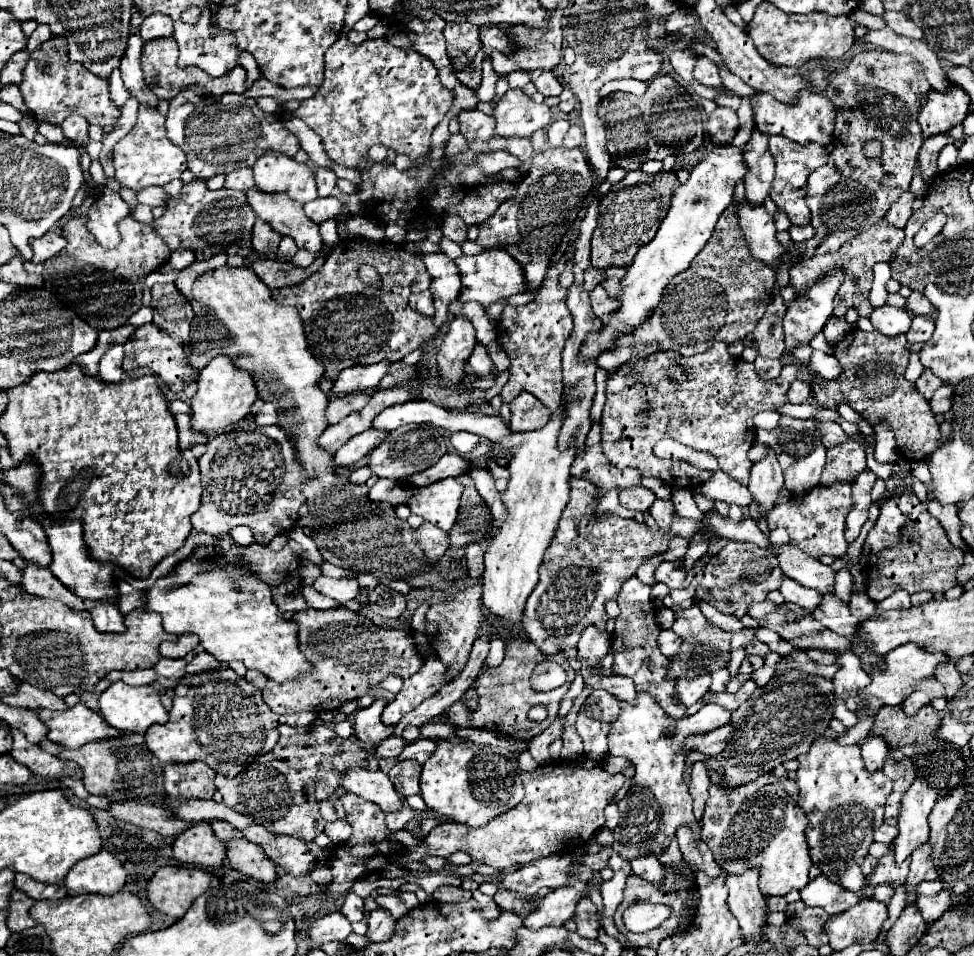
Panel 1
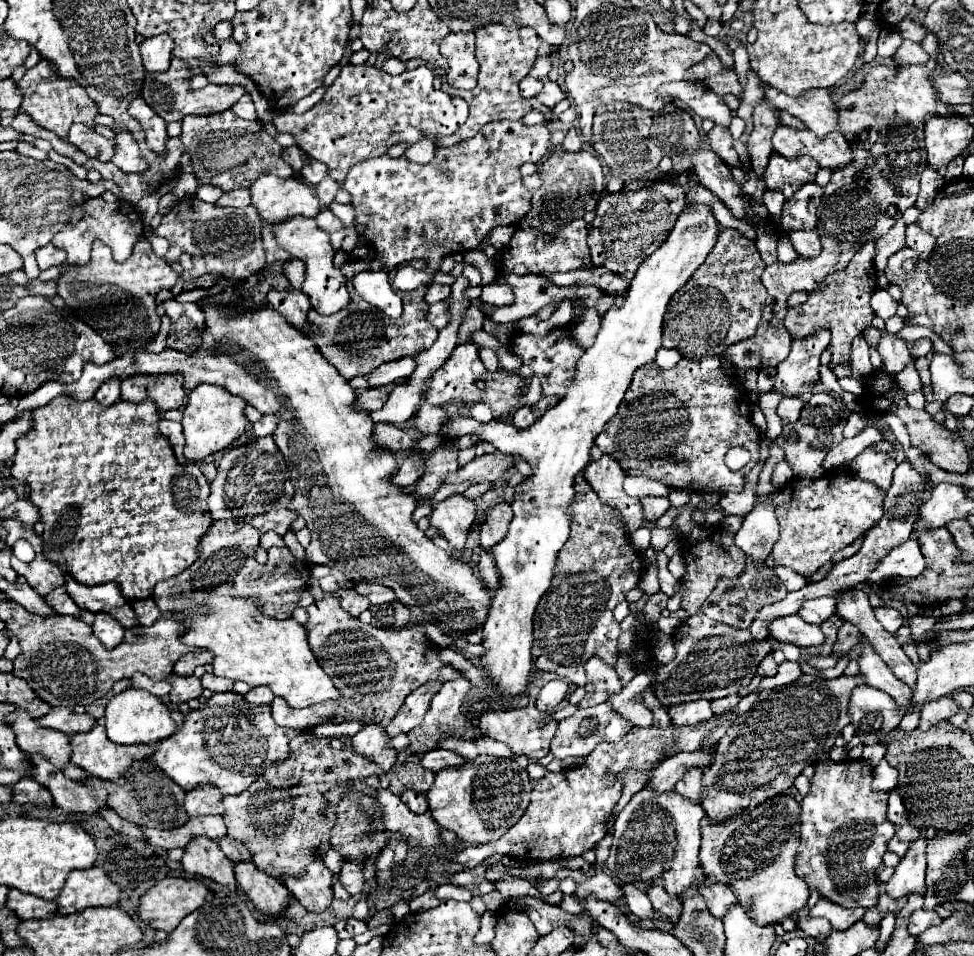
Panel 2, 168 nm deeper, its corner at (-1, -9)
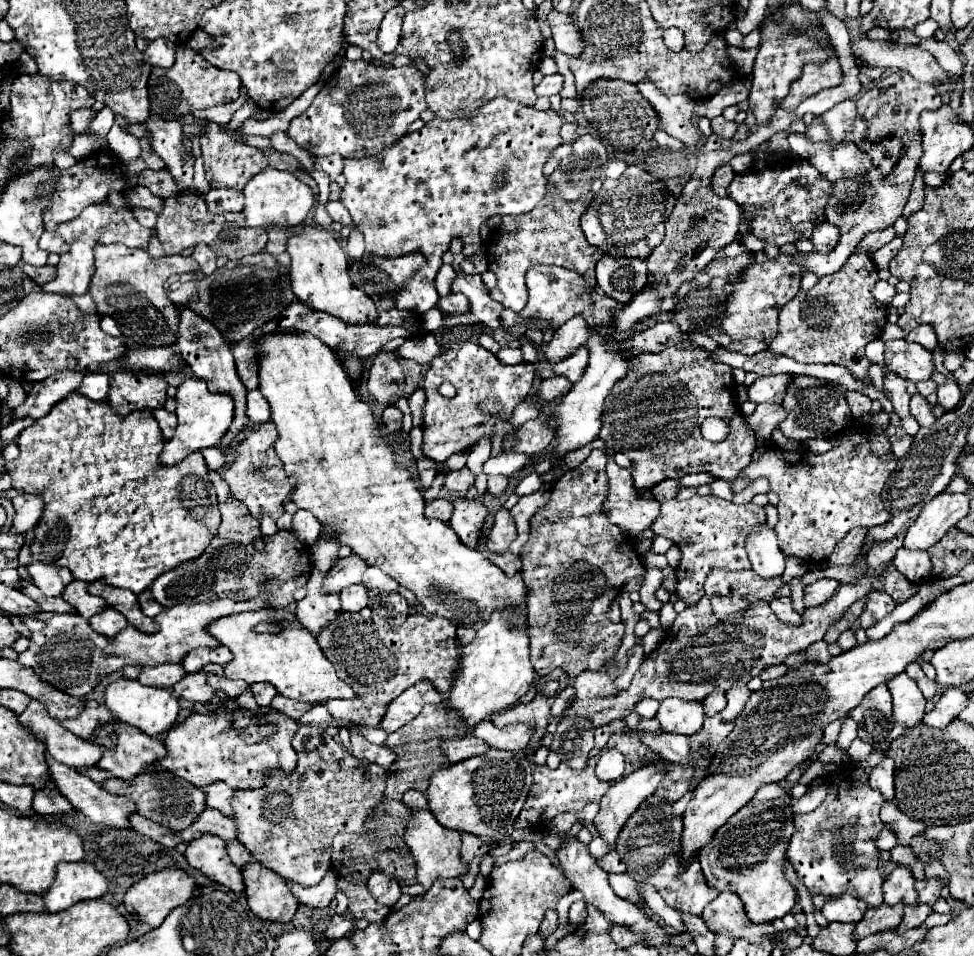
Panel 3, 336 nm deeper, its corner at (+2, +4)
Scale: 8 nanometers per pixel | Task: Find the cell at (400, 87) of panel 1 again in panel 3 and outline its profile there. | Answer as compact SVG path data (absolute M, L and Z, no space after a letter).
M344 60L342 68L330 76L310 108L290 122L286 134L312 156L374 156L404 138L408 126L428 108L422 82L424 74L414 64L386 68L364 60Z

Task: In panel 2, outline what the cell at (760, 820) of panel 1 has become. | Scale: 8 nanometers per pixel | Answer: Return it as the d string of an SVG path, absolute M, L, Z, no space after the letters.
M775 795L773 799L765 799L751 811L743 811L737 817L731 817L723 823L711 823L707 817L701 819L701 853L699 861L705 871L705 875L717 883L729 885L737 899L743 905L753 905L753 919L759 925L779 923L781 919L789 917L791 913L797 913L801 907L807 905L809 899L809 887L803 879L795 875L795 855L799 847L799 803L791 795Z

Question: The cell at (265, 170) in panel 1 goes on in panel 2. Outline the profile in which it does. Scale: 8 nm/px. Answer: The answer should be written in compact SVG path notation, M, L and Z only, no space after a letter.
M261 175L249 189L251 203L267 223L279 223L295 215L315 217L321 209L313 187L297 177L281 179L277 175Z

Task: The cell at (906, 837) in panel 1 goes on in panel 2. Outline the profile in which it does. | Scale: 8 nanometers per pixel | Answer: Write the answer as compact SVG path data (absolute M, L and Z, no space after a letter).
M919 837L909 845L905 857L901 857L901 863L885 887L891 897L903 897L913 891L925 893L925 845L927 839Z

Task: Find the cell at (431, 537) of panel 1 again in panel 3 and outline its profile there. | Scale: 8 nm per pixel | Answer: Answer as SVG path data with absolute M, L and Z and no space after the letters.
M434 500L430 504L426 504L426 518L438 518L442 522L448 522L452 516L452 502L448 500Z

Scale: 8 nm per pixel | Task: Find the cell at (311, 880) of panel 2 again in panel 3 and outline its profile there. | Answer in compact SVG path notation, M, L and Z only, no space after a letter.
M330 870L318 886L310 886L310 888L298 886L298 884L288 884L288 886L290 886L292 894L298 898L298 902L306 904L310 908L326 908L332 902L336 890L338 890L336 888L336 878L330 874Z

